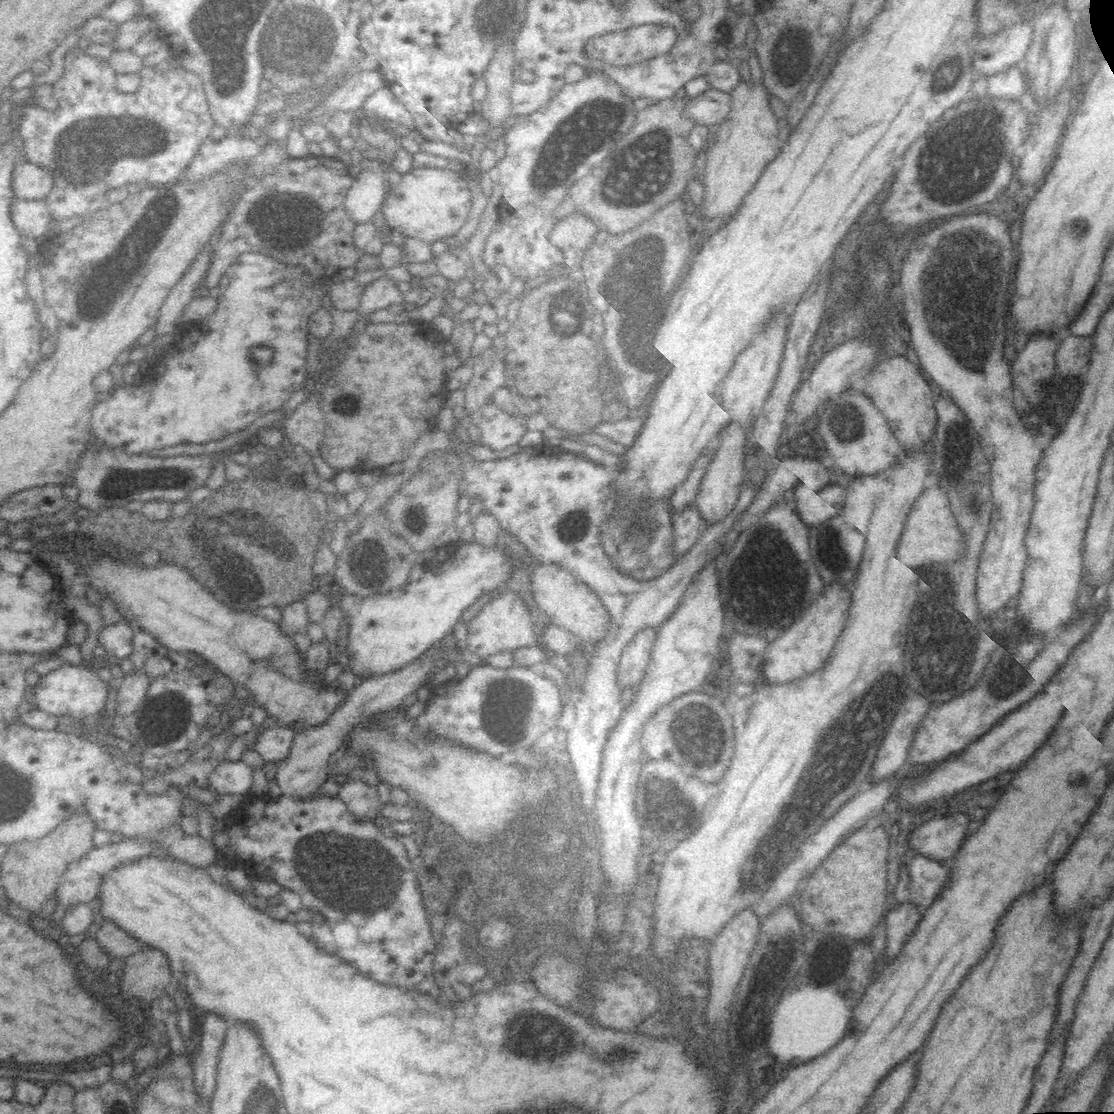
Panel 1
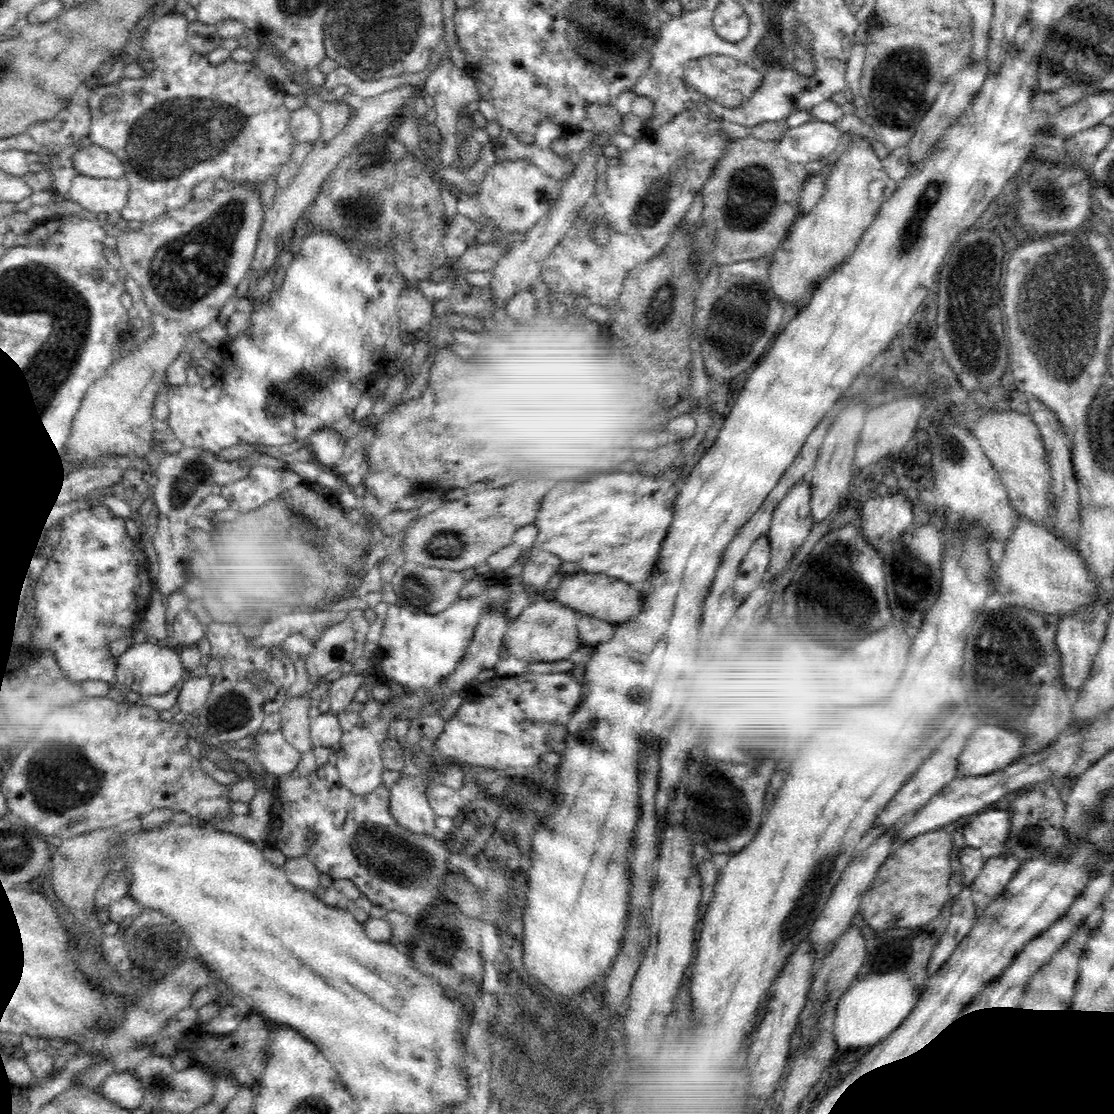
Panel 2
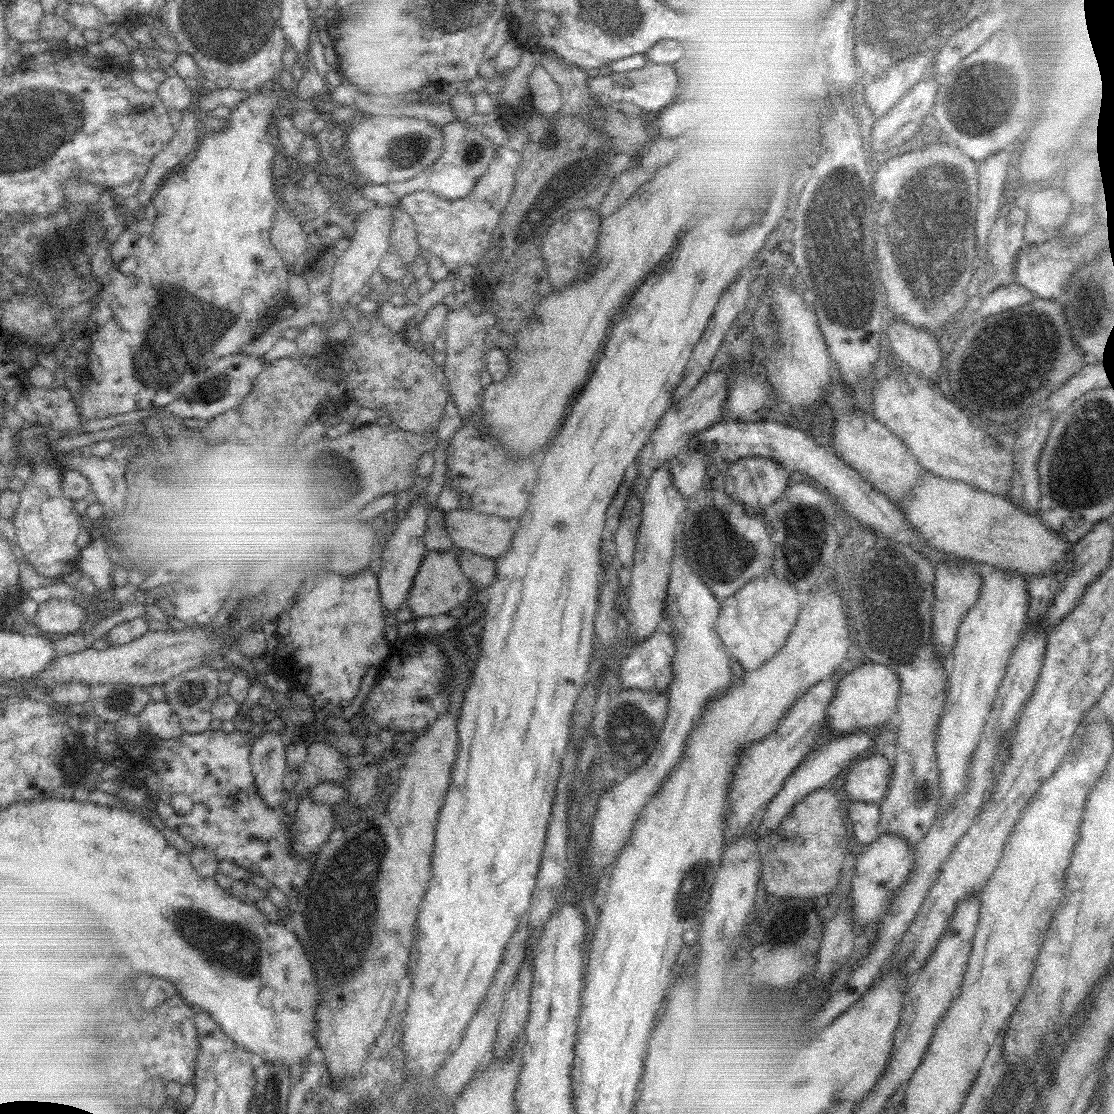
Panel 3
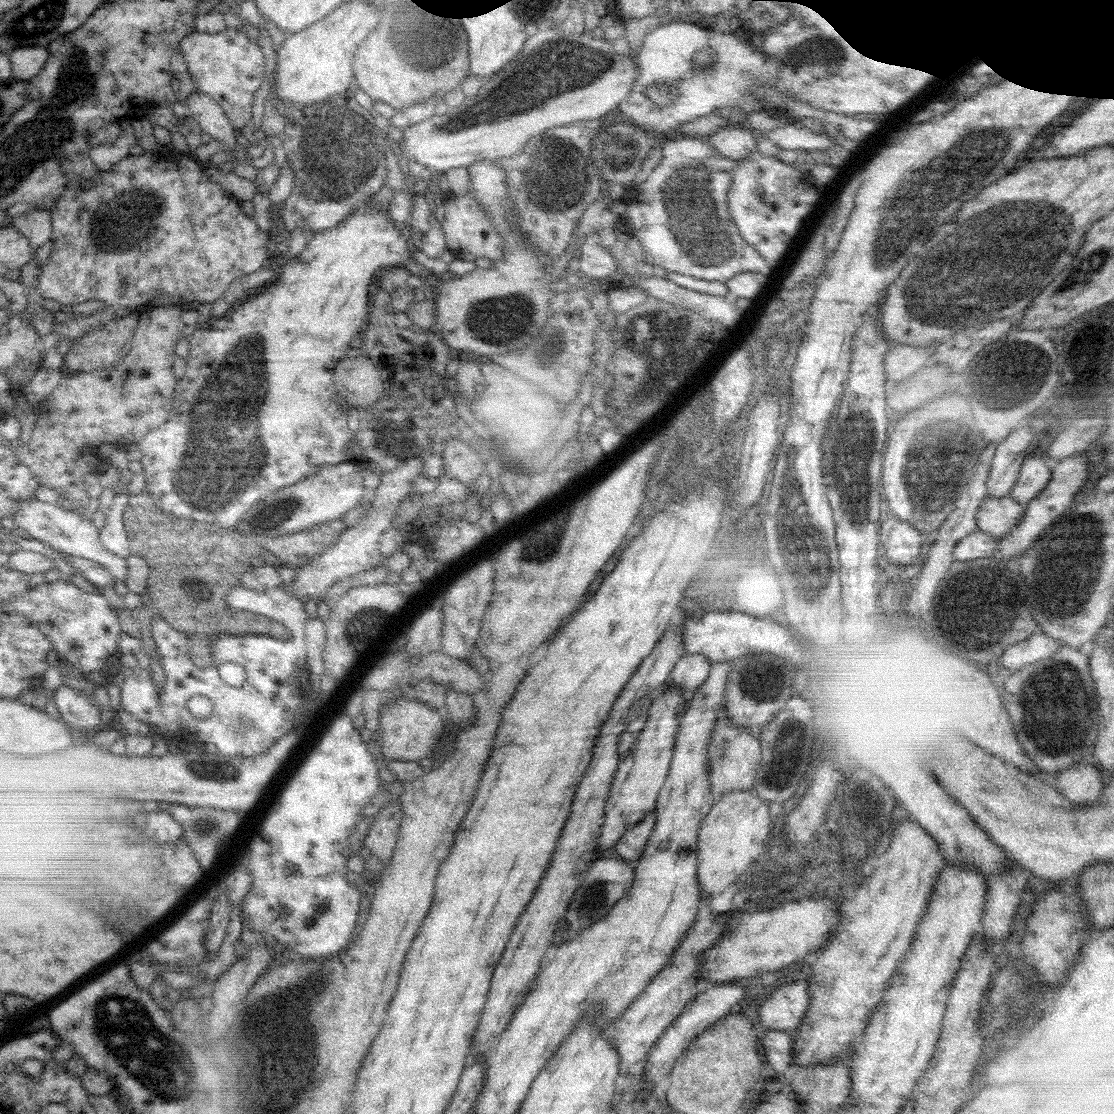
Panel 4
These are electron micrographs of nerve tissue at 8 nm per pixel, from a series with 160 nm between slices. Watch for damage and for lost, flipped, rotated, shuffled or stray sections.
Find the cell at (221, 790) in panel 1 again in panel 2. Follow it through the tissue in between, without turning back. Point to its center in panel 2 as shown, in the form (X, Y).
(272, 749)

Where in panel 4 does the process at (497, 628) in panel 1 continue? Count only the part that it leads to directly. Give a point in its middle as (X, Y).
(409, 729)

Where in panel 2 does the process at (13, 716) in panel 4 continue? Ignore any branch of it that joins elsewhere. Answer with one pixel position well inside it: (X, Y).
(148, 669)

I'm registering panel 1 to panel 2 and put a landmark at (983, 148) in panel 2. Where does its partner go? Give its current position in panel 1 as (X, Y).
(879, 110)

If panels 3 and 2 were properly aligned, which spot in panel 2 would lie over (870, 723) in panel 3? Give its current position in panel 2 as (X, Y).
(975, 779)

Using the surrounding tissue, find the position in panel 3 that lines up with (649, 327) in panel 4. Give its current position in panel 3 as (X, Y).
(561, 120)

